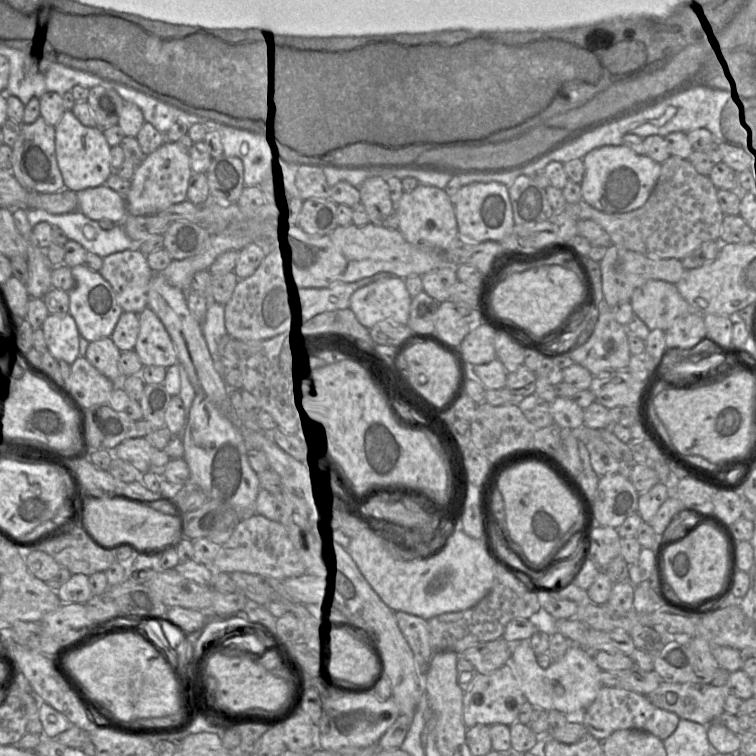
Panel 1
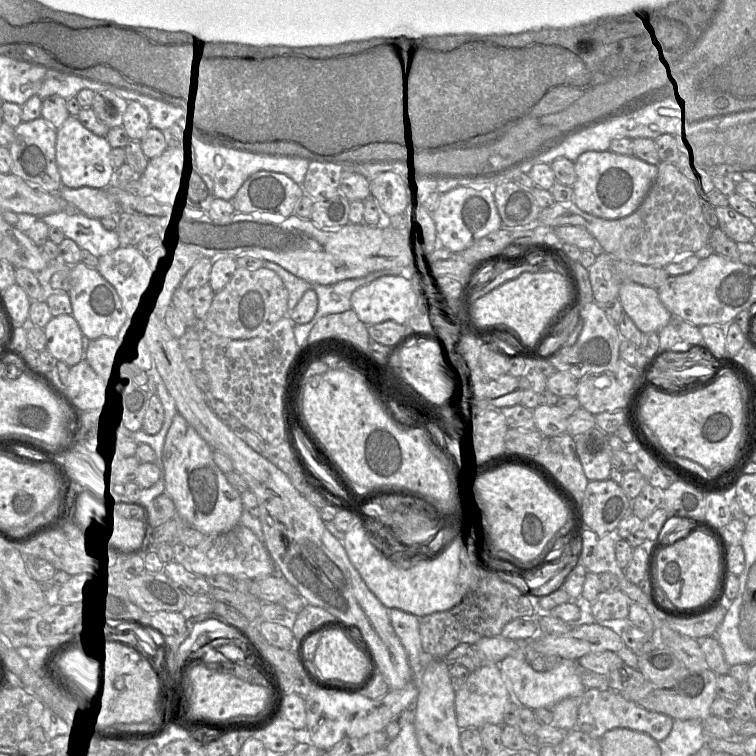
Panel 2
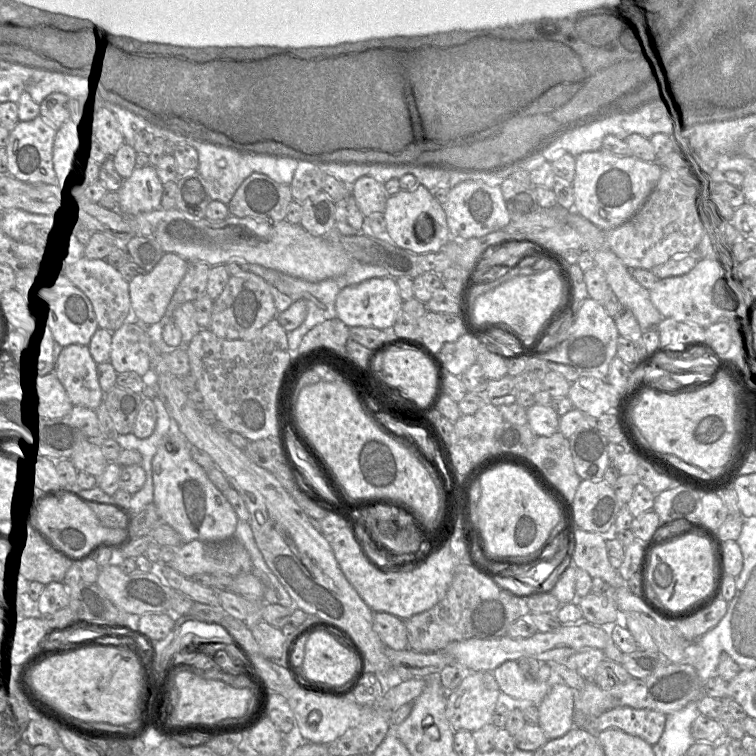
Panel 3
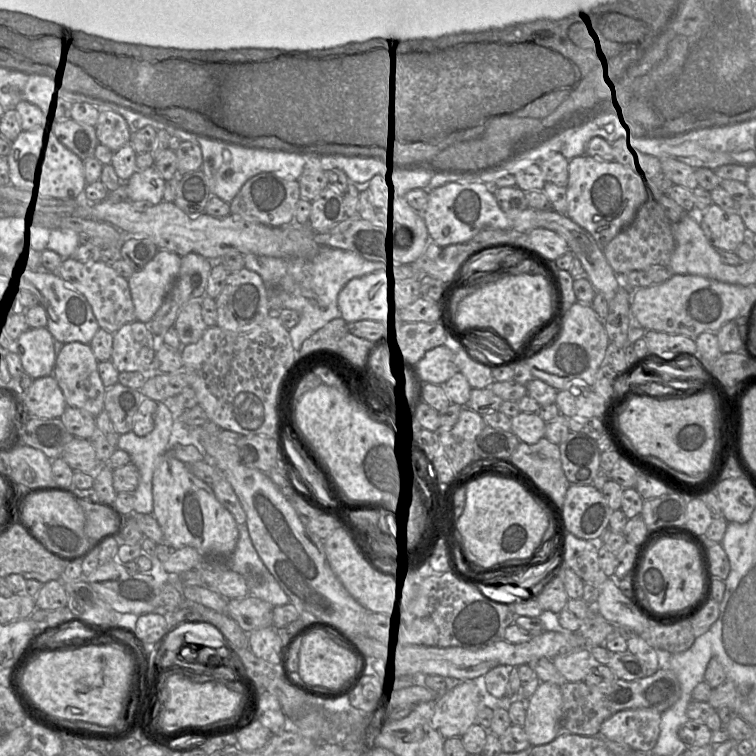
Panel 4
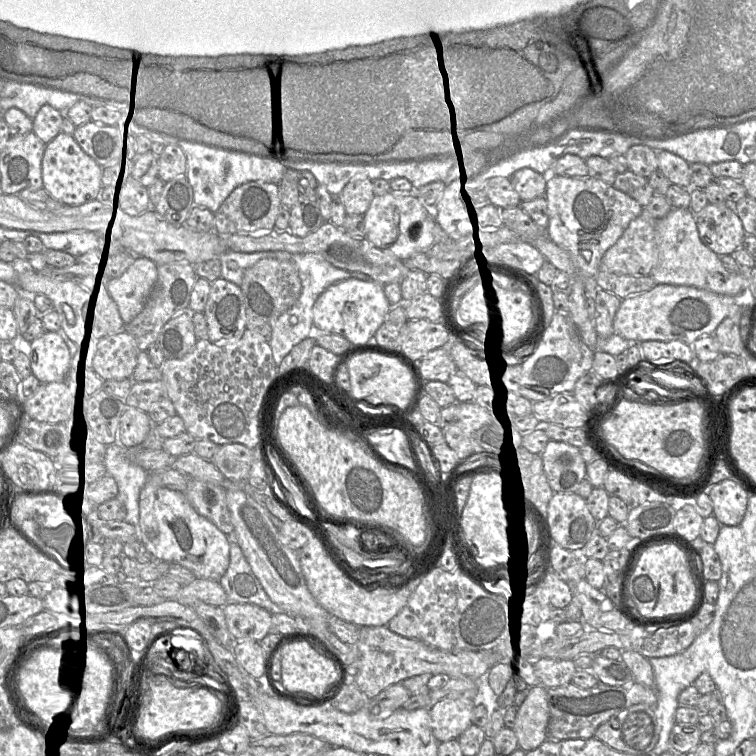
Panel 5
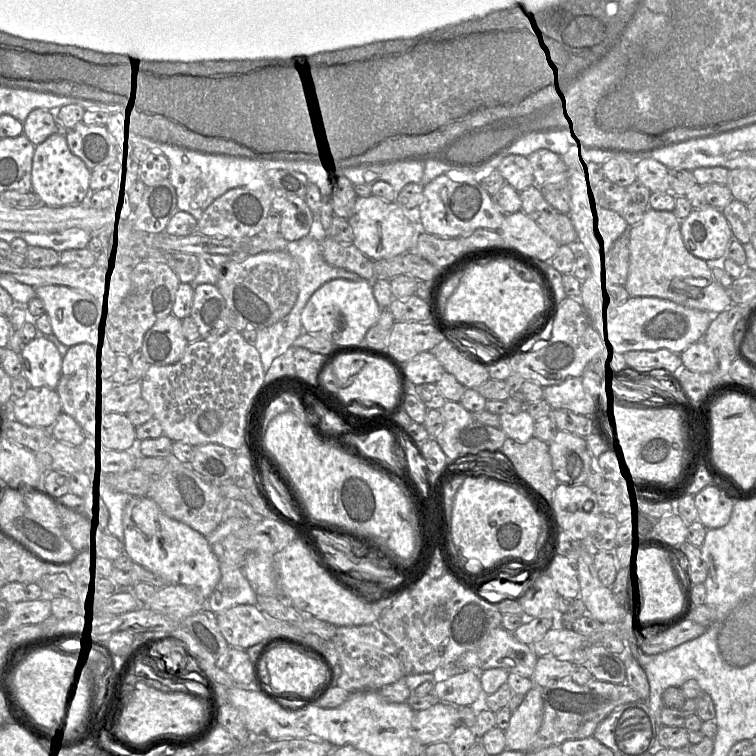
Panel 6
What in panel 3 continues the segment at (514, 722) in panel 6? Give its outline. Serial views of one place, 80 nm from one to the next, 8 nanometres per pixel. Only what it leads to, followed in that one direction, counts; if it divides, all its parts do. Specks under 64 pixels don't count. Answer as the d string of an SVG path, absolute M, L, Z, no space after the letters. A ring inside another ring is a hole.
M553 684L537 706L539 727L549 740L559 738L574 727L574 690L564 684Z

